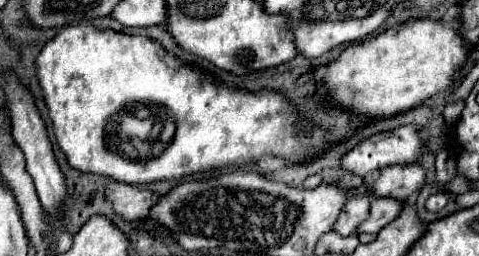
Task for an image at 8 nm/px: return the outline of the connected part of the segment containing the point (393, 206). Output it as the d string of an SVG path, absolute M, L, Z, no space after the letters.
M373 198L371 208L369 208L369 218L359 224L357 232L377 234L383 226L393 222L399 212L401 212L401 202L399 200L387 200L387 198L377 200L377 198Z

